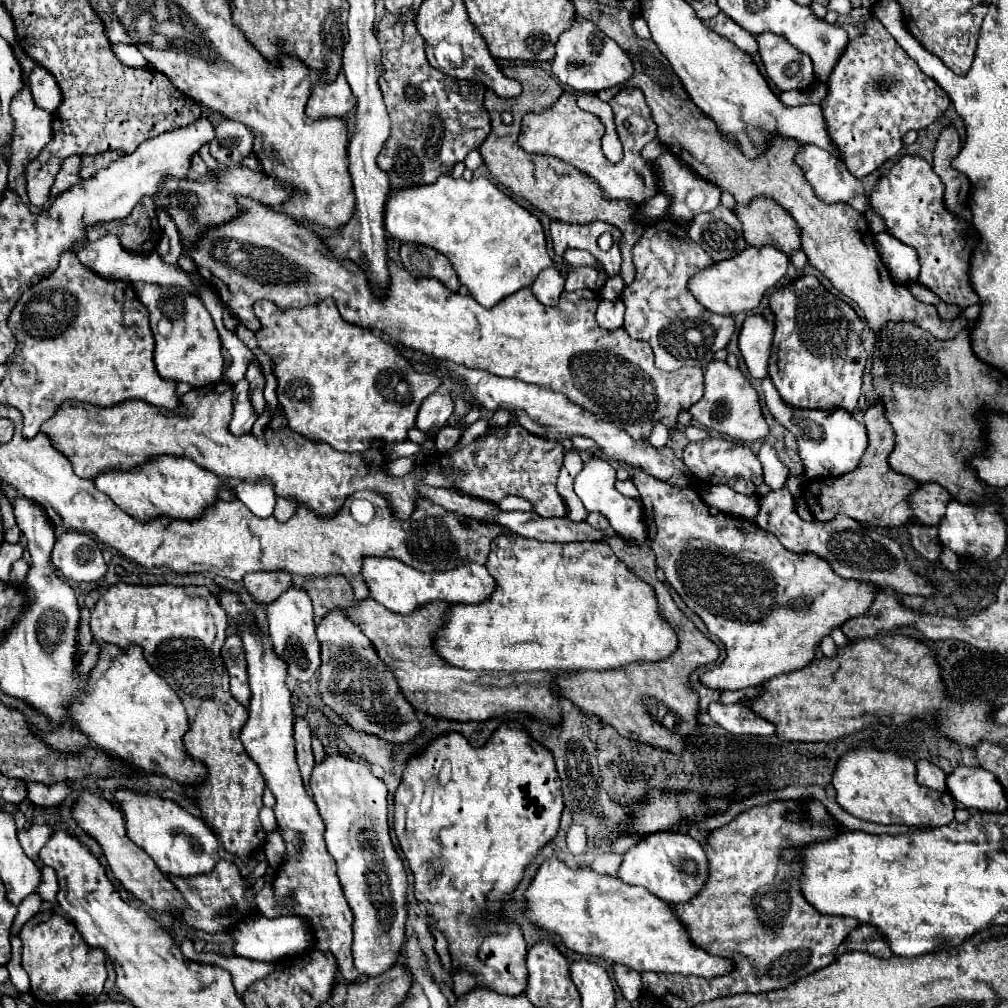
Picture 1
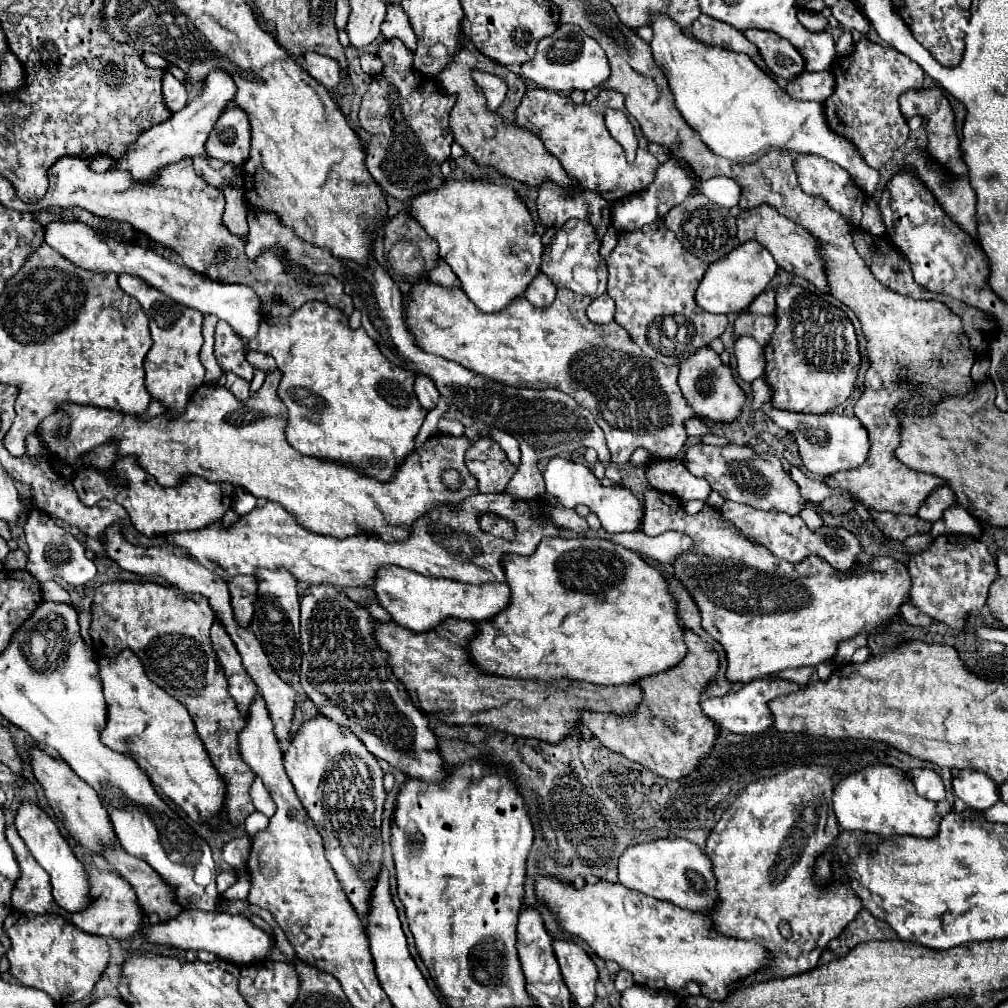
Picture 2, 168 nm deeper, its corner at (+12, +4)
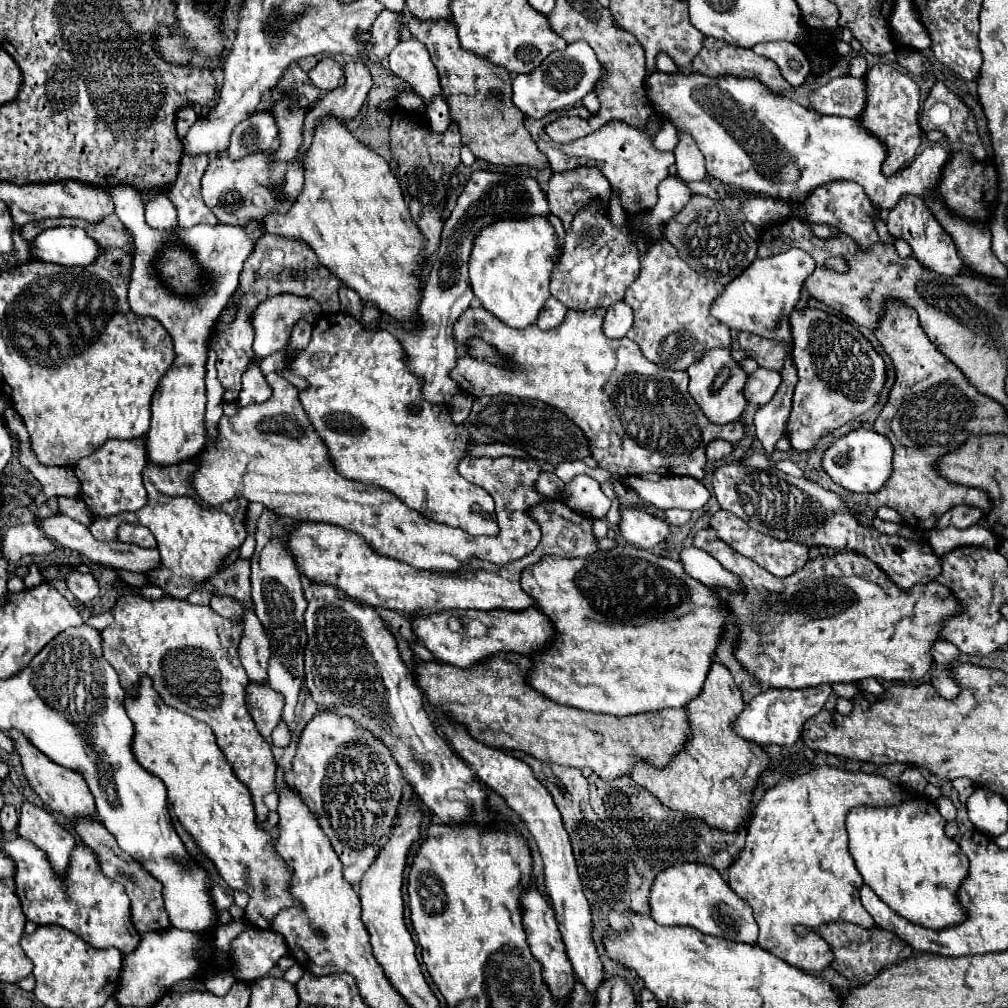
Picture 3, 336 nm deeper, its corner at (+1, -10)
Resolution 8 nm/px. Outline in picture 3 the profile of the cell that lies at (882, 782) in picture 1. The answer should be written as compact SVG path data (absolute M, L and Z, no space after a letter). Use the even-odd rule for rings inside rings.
M927 798L909 800L897 808L859 806L851 810L847 816L849 852L857 862L857 870L863 876L863 882L899 916L931 930L957 926L963 924L967 918L967 910L959 902L959 888L967 876L969 860L959 850L959 844L945 836L943 828L945 828L943 816L937 812L937 806Z

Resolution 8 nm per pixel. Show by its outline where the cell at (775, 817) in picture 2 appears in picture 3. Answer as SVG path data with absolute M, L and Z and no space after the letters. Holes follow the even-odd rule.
M817 766L801 776L779 782L769 788L759 804L755 806L755 814L749 822L747 844L739 852L735 864L729 868L729 886L741 898L745 898L753 906L755 920L759 924L759 946L769 950L771 954L787 960L787 962L805 962L807 972L821 972L833 960L833 952L829 944L819 936L813 926L833 920L859 922L859 926L875 926L871 914L863 908L859 900L859 890L863 886L863 878L855 868L855 860L847 848L847 830L845 818L855 806L899 806L909 800L909 790L899 784L889 782L877 774L863 772L845 772L833 766ZM803 924L809 928L805 936L795 934L795 926Z

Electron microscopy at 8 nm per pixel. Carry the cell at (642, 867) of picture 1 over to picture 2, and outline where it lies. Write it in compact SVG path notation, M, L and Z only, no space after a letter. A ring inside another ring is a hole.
M660 838L626 848L618 862L618 882L626 888L644 892L658 900L666 900L692 912L706 912L716 900L716 882L710 858L704 854L702 848L686 838Z

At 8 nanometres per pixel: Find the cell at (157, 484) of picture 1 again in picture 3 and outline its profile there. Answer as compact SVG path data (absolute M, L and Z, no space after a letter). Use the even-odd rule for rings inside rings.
M191 464L185 466L173 466L167 470L159 470L157 466L145 466L143 470L143 482L145 490L149 494L149 502L131 514L119 514L115 518L107 518L107 522L93 522L91 534L101 542L115 542L117 540L117 528L125 522L145 526L151 530L151 534L157 540L157 550L161 554L161 564L147 572L147 582L153 586L159 586L173 598L187 598L197 584L205 582L213 574L217 574L223 566L223 560L247 538L245 532L245 512L247 504L241 500L241 514L237 514L237 524L233 524L233 518L238 512L237 499L224 502L219 506L205 504L197 492L187 484L187 480L171 480L171 470L183 468L189 476L193 472Z

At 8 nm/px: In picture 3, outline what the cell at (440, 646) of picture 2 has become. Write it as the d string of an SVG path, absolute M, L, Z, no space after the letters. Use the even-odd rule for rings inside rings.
M503 654L503 658L495 658L495 662L487 662L487 666L479 666L479 670L459 670L451 664L439 662L419 662L417 666L417 682L425 692L429 704L441 712L445 712L455 722L469 728L471 736L489 746L513 752L521 750L541 762L555 762L559 766L569 768L591 768L601 780L615 780L619 776L629 776L637 762L665 768L689 742L691 738L691 722L685 708L661 710L659 714L637 714L633 718L615 718L609 714L595 714L585 710L575 710L571 706L557 704L531 688L527 684L527 674L533 668L529 658L519 658L517 654Z

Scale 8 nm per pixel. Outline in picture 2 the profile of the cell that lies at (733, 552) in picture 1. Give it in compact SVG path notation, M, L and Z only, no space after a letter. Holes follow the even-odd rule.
M648 488L644 492L642 532L662 534L668 530L682 532L694 542L692 550L672 560L674 578L688 590L688 594L696 602L702 616L702 628L710 636L716 636L716 642L720 642L726 650L726 678L730 682L746 684L786 668L816 666L824 660L830 660L836 654L836 646L840 640L852 638L862 630L868 630L870 634L876 632L882 624L898 614L900 604L908 598L908 570L902 562L890 556L884 556L884 568L870 564L868 570L858 570L848 576L836 572L828 566L826 560L820 560L818 556L810 556L800 564L790 564L776 558L764 546L754 544L752 540L742 536L738 528L734 528L730 520L722 516L718 508L704 504L704 508L692 516L682 508L680 498L676 498L674 494Z

